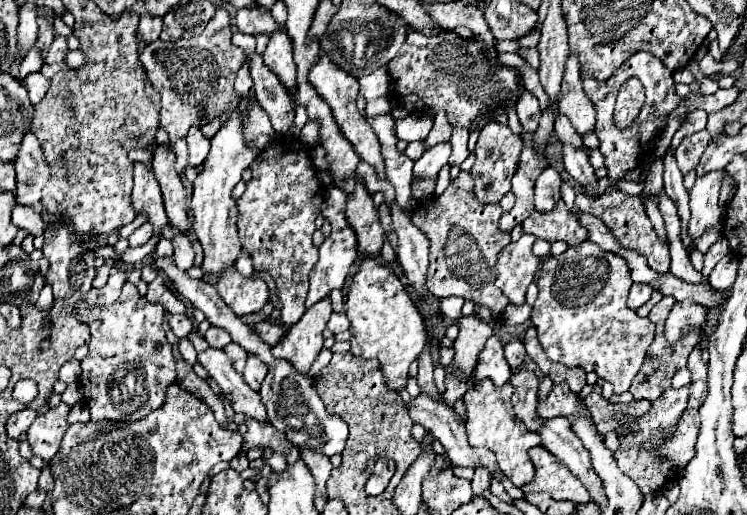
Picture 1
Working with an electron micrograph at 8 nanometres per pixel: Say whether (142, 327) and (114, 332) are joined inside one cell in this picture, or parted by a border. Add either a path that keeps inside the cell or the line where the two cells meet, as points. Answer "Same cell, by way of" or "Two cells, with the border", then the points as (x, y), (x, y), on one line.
Same cell, by way of (128, 330)

